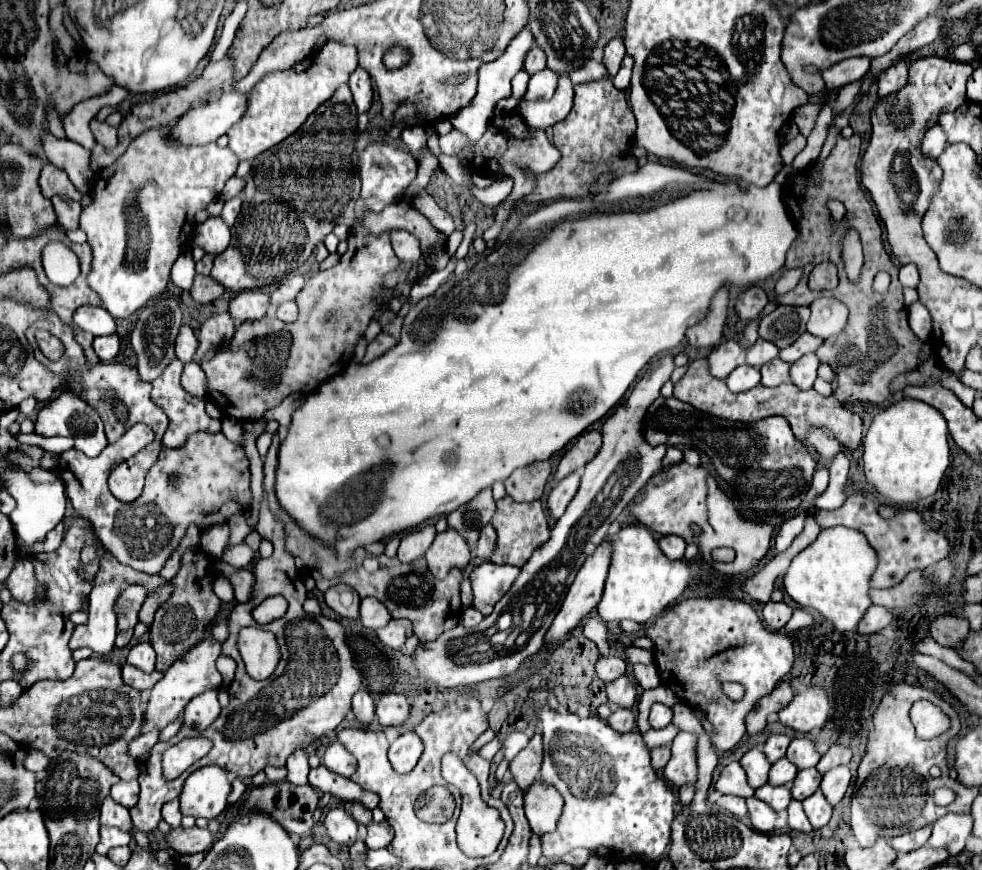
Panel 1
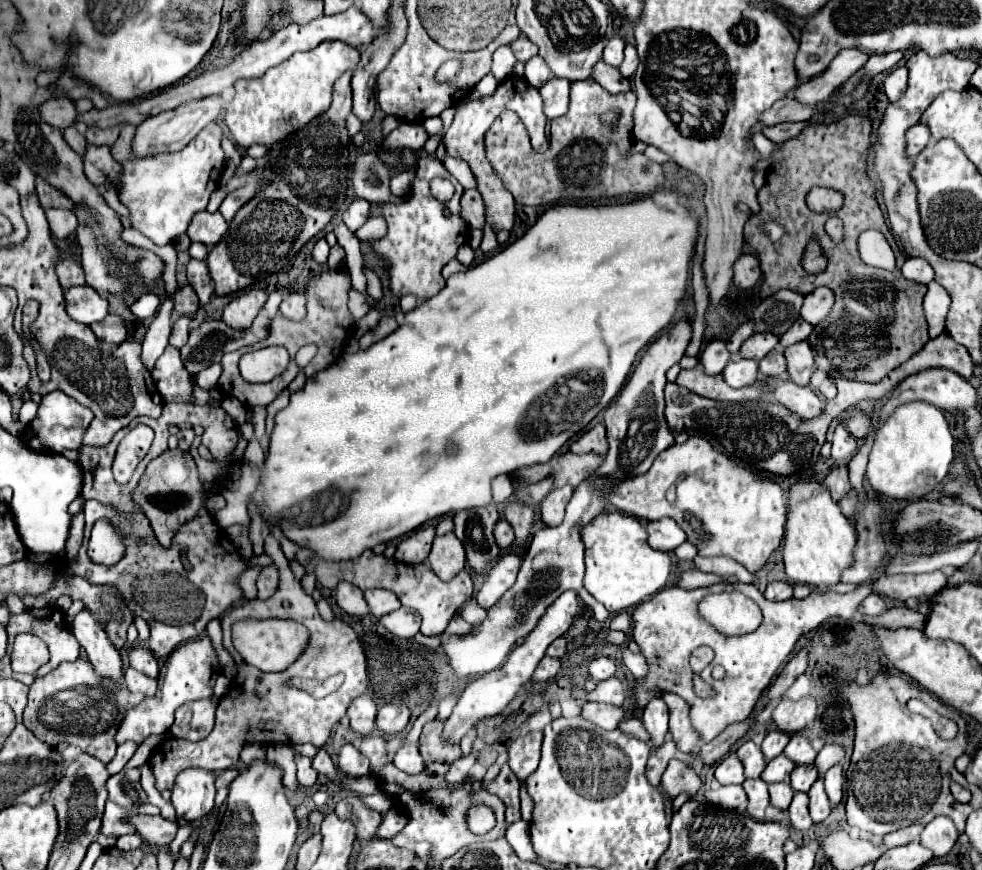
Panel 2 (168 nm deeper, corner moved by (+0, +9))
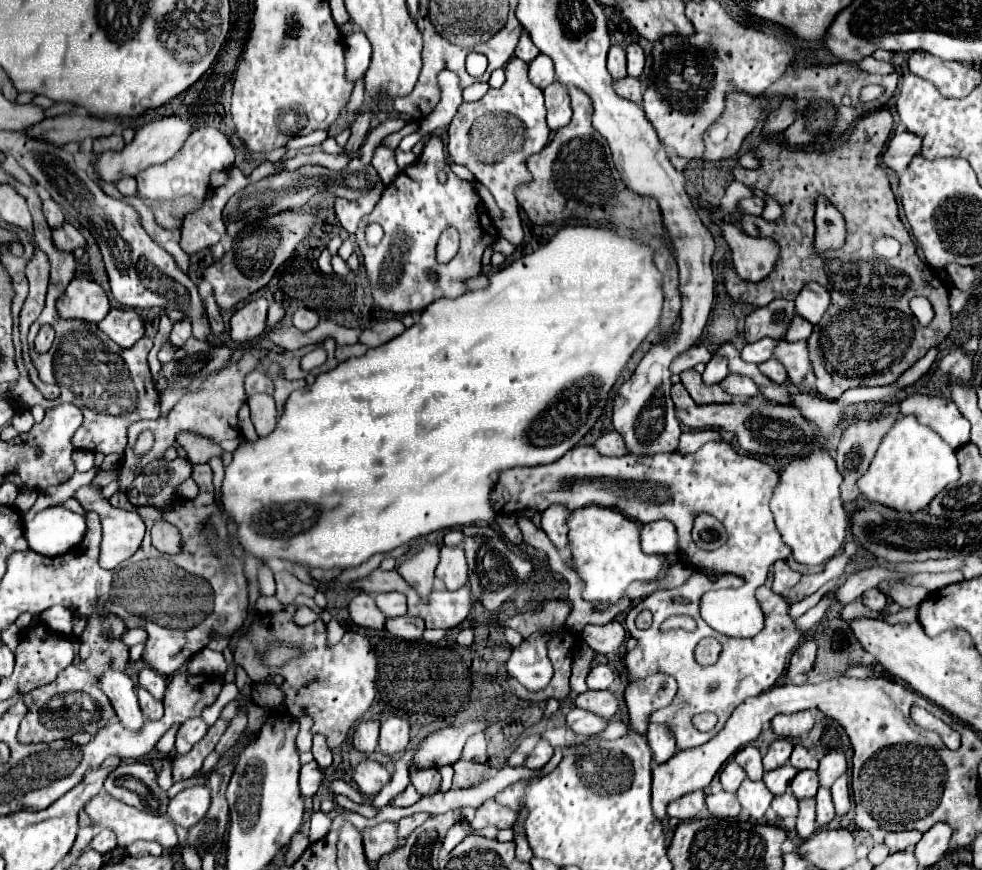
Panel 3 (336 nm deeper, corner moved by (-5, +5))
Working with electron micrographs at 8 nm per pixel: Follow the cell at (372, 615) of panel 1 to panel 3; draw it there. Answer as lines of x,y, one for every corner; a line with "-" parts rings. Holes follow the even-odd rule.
402,592
376,594
376,596
374,596
374,600
376,600
376,606
384,612
384,616
386,616
386,618
406,614
406,596
402,596

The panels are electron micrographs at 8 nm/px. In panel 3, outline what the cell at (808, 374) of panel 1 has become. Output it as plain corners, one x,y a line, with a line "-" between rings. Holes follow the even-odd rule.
780,340
778,348
774,348
774,358
784,364
784,368
788,372
788,378
794,384
800,384
804,380
806,372
812,370
806,340
800,340
800,342

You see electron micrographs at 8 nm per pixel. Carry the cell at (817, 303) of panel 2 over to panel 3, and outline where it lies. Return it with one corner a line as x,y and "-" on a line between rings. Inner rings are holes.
810,282
800,290
794,304
796,304
796,312
802,318
806,318
810,324
818,324
830,306
830,294
818,282

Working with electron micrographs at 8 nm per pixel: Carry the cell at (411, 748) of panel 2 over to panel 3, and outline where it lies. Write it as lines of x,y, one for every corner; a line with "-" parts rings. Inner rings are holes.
416,770
410,774
410,780
420,796
430,796
440,790
440,772
438,770

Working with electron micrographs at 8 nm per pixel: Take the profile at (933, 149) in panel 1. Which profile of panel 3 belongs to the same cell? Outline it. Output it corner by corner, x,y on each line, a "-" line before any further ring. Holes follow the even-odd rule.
902,132
902,134
894,134
886,152
884,152
884,164
888,164
888,168
892,170
904,170
910,160
920,154
920,144
922,144
922,138
916,136
916,134
910,134
910,132

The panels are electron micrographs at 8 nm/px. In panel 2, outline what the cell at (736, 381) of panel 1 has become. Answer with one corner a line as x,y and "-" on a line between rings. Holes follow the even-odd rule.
737,360
737,362
729,362
723,370
723,378
729,386
733,388
743,388
749,386
753,382
757,382
759,378
759,368
755,360

